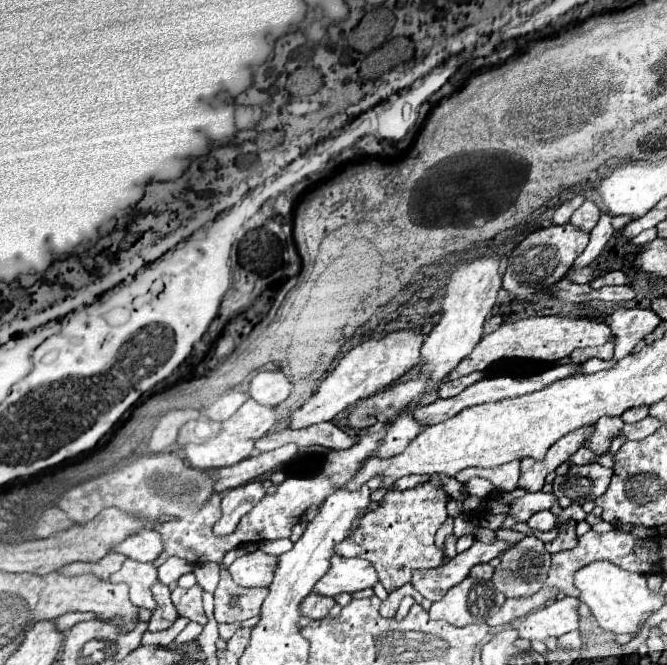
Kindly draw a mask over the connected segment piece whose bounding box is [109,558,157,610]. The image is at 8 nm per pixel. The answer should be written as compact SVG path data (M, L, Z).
M125 560L121 570L117 570L111 578L111 582L119 584L123 582L129 586L129 600L139 606L139 608L149 608L153 610L153 606L157 606L153 594L151 594L151 586L157 582L157 568L153 566L153 562L135 562L135 560Z

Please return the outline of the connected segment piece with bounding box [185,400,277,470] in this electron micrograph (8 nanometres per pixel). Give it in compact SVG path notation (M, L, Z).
M247 400L229 420L223 422L223 432L207 442L201 442L201 444L187 444L185 446L185 456L189 460L189 464L193 468L199 468L199 470L213 470L213 468L221 468L221 466L233 466L237 462L241 462L243 458L251 456L253 454L253 448L255 448L255 442L271 432L277 424L277 412L275 408L271 406L263 406L255 400Z

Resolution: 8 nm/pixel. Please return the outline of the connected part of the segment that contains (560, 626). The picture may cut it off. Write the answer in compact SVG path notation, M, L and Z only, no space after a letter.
M561 598L549 606L529 612L517 628L519 638L525 638L529 642L545 642L551 636L559 638L567 632L573 632L579 626L577 604L577 598Z

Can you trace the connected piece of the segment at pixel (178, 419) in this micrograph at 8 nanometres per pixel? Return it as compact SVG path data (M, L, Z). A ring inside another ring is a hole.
M181 408L181 410L171 410L171 412L167 412L167 414L159 420L157 428L153 430L153 436L151 436L151 440L149 440L149 450L151 450L153 454L157 454L157 452L163 452L163 450L175 446L181 426L183 426L185 422L189 422L189 420L195 420L195 418L199 418L199 412L193 410L193 408Z

